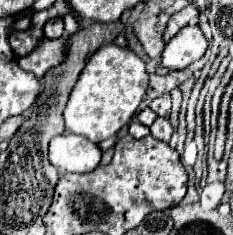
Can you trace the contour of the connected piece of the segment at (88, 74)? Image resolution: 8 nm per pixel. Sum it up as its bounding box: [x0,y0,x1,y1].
[64,45,148,143]

